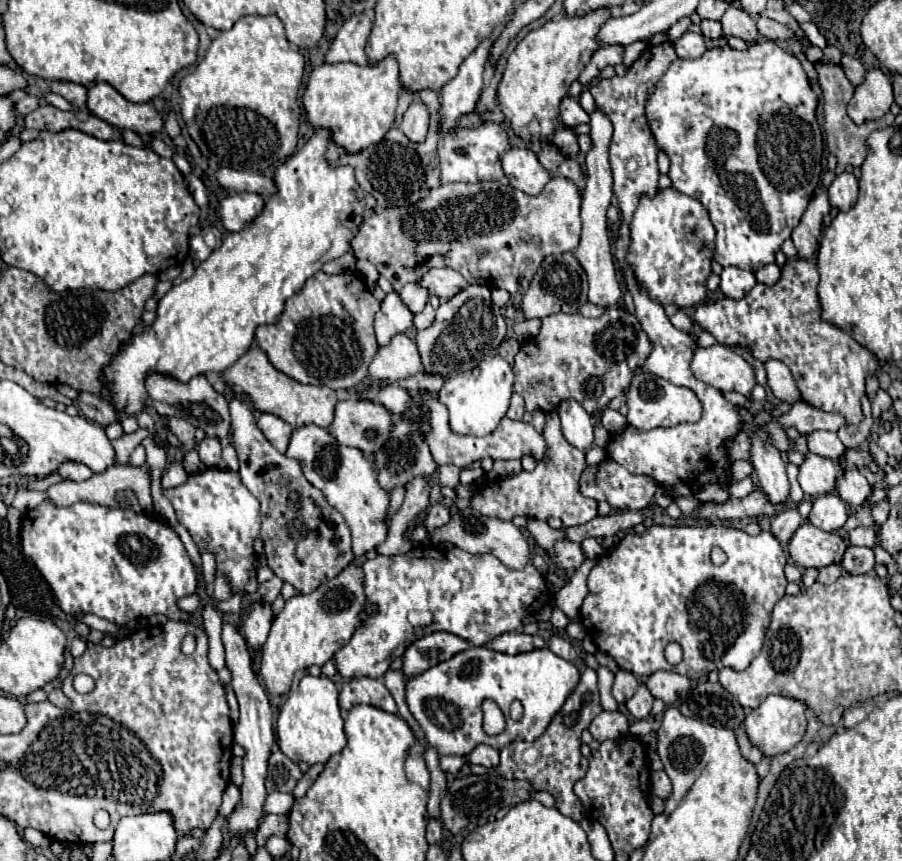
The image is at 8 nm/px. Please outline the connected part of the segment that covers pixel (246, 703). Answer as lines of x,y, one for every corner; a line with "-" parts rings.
222,622
222,642
224,642
224,648
226,648
226,668
232,674
232,688
234,688
234,694
238,698
238,706
240,706
240,720
234,726
234,742
240,744
246,750
246,756
244,756
244,784
240,788
242,802
232,812
232,816
228,818
230,832
238,834
238,832
250,832
250,830
258,828
262,818
264,818
264,800
266,800
264,778
266,778
270,748
274,744
274,728
272,728
272,710
270,710
270,704
268,704
268,694
260,686
260,682
258,682
258,678
252,670
252,658
250,658
250,652
248,652
246,640
242,638
242,634
238,632
236,626
232,626
228,622

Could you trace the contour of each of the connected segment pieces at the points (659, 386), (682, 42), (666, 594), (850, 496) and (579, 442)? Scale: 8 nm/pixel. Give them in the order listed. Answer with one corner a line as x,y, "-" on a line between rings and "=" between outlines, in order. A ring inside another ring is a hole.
640,372
632,378
632,384
626,394
628,404
628,424
634,426
638,432
646,432
652,428
670,428
682,422
698,422
702,418
702,404
698,396
686,386
674,386
668,380
=
690,30
680,40
676,40
674,46
680,58
700,58
706,52
706,42
702,34
694,34
=
710,524
710,526
650,526
644,534
634,534
634,532
628,532
620,544
616,544
612,550
606,552
606,556
602,554
596,562
596,566
590,570
588,574
588,596
584,598
584,604
580,606
580,616
582,616
582,624
586,628
586,632
592,636
592,640
596,642
596,646
610,654
618,666
622,670
628,670
628,672
634,672
636,676
650,676
654,674
656,670
674,670
678,674
684,674
692,680
698,680
698,678
706,678
712,670
720,670
724,666
728,668
734,668
734,670
746,670
750,666
750,662
758,656
758,652
762,650
762,644
764,644
764,634
766,634
766,628
770,624
770,616
772,616
772,608
774,604
784,596
784,590
786,590
786,576
784,576
784,566
786,566
786,556
782,552
782,546
780,542
770,534
770,532
760,532
758,536
750,536
746,534
744,530
736,530
732,526
724,526
724,524
-
718,546
726,552
728,560
722,564
722,566
714,566
712,560
710,560
710,550
-
668,642
678,642
684,650
684,660
678,664
678,666
670,666
666,664
666,658
664,658
664,648
=
846,468
844,474
838,478
836,482
836,490
840,494
840,498
854,506
860,508
862,504
866,504
868,496
872,494
872,486
868,484
868,480
858,472
858,468
=
564,400
558,408
558,416
562,422
564,438
578,450
590,450
594,442
592,416
576,400

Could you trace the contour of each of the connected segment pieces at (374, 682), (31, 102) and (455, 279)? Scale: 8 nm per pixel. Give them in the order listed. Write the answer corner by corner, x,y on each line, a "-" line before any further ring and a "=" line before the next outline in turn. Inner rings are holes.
352,678
340,690
340,708
350,710
354,704
372,704
386,712
396,714
396,702
388,688
378,678
=
26,94
24,98
20,98
20,100
16,100
16,102
14,102
14,110
16,110
16,114
20,114
20,116
30,114
30,112
32,112
32,110
36,110
38,106
40,106
40,98
30,96
30,94
=
434,268
428,270
418,284
422,288
426,288
430,294
438,296
438,298
450,298
454,294
458,294
462,288
468,286
466,280
462,280
460,272
454,272
452,268

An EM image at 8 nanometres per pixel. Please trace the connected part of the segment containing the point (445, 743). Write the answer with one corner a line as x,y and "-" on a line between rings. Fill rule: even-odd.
472,646
456,656
452,656
450,660
444,660
428,670
424,670
418,676
412,676
406,680
406,704
412,712
412,716
416,718
416,722
420,724
426,742
440,754
460,754
460,756
468,756
478,744
490,744
492,748
502,750
510,740
526,740
526,742
534,742
550,724
550,720
556,716
556,712
562,708
562,704
566,702
566,698
570,696
570,692
576,688
580,680
580,670
556,656
554,652
550,652
548,648
538,648
538,650
530,650
530,652
522,652
516,656
508,656
508,654
500,654
494,652
486,646
-
484,700
492,700
500,706
500,710
506,714
506,728
502,734
498,736
486,736
482,730
482,702
-
514,700
520,700
524,706
524,716
520,722
512,720
508,716
508,708

